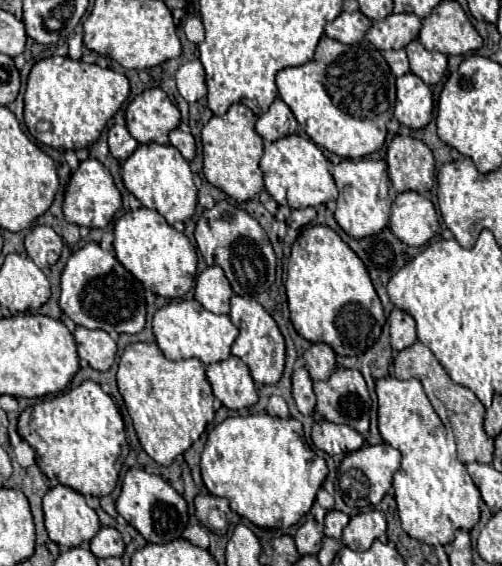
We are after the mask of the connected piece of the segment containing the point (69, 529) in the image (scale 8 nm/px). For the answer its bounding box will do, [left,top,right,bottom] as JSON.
[43,485,101,547]

